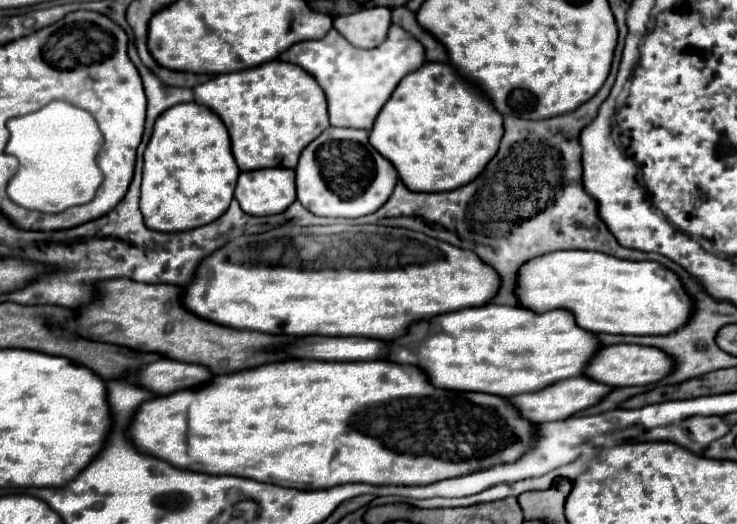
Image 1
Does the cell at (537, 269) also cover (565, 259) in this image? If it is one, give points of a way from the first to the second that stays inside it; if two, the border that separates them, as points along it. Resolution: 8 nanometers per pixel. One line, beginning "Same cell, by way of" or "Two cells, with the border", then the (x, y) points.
Same cell, by way of (551, 260)

